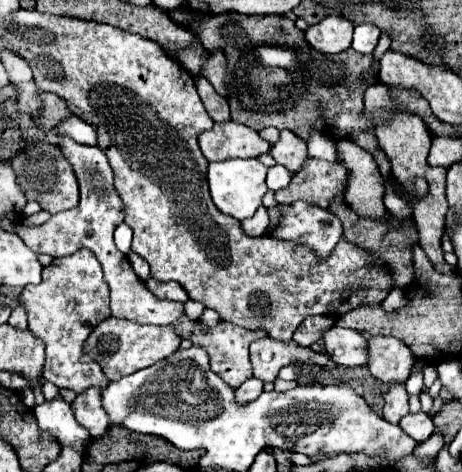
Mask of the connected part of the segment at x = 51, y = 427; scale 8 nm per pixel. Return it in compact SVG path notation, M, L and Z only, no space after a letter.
M64 398L46 400L44 404L34 408L34 414L38 426L50 432L60 446L74 446L78 450L86 448L90 440L90 432L86 432L86 428L82 428L76 422L70 404Z

